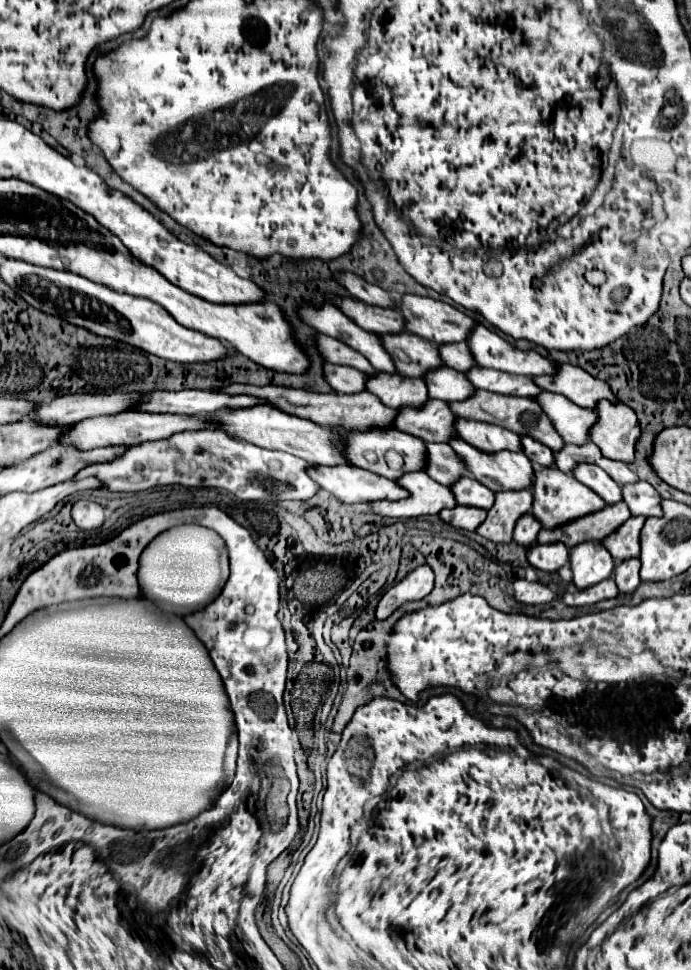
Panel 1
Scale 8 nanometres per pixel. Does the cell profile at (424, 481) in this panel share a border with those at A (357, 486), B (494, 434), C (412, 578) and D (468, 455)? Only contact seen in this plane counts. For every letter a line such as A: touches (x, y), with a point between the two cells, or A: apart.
A: touches (392, 500)
B: apart
C: apart
D: apart

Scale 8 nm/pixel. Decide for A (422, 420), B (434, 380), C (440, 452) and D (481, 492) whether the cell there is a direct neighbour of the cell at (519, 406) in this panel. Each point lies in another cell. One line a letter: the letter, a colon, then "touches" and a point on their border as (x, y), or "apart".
A: touches (451, 410)
B: touches (462, 399)
C: apart
D: apart

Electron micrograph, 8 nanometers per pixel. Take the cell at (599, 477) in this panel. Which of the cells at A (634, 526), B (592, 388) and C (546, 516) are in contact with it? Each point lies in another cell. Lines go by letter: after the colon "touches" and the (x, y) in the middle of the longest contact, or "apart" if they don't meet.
A: apart
B: apart
C: touches (589, 487)

